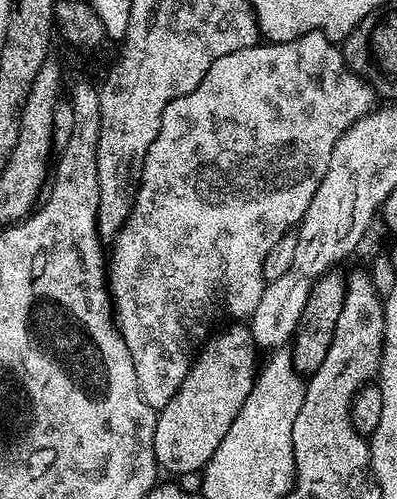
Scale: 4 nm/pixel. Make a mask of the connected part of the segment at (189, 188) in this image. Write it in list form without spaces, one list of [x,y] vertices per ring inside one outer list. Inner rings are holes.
[[[310,34],[297,44],[296,41],[290,40],[287,44],[265,44],[259,42],[253,44],[251,48],[244,50],[232,50],[232,54],[224,54],[224,58],[216,58],[216,62],[212,62],[212,66],[202,75],[200,86],[196,86],[196,90],[192,90],[192,94],[184,94],[180,98],[176,98],[166,107],[164,114],[160,118],[160,130],[156,134],[156,138],[152,142],[152,146],[148,146],[148,152],[142,160],[142,175],[138,177],[138,193],[134,195],[134,209],[130,212],[130,217],[124,222],[124,226],[118,235],[112,241],[112,247],[108,252],[108,291],[112,297],[112,308],[116,313],[116,323],[118,331],[121,332],[124,342],[128,346],[128,354],[132,354],[132,366],[136,366],[136,382],[140,386],[140,394],[144,398],[144,402],[148,402],[148,406],[152,406],[155,410],[162,409],[166,403],[176,394],[176,390],[180,388],[180,382],[184,380],[193,364],[196,353],[206,343],[211,335],[212,329],[210,324],[214,324],[217,320],[222,320],[225,316],[231,316],[231,321],[242,322],[253,316],[256,310],[256,302],[260,302],[260,294],[264,287],[262,279],[262,271],[264,270],[264,258],[268,258],[268,250],[272,250],[272,246],[276,246],[276,242],[280,242],[280,238],[284,238],[284,234],[291,231],[295,226],[302,223],[304,214],[308,210],[308,202],[312,202],[312,194],[316,194],[316,186],[320,186],[320,182],[324,178],[324,174],[328,170],[328,162],[332,158],[332,150],[336,142],[351,128],[361,116],[368,115],[375,107],[376,93],[366,81],[361,80],[352,69],[346,65],[342,57],[342,49],[335,41],[329,40],[327,36],[321,34]]]

